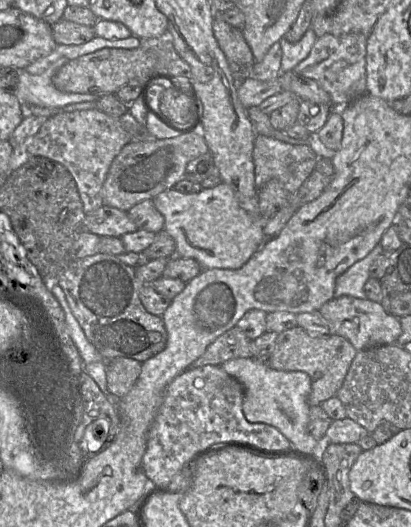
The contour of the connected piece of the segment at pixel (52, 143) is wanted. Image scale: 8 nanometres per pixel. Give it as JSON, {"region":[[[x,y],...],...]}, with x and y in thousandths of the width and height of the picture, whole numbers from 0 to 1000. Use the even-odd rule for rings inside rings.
{"region":[[[236,207],[153,213],[112,226],[92,252],[51,277],[51,294],[105,296],[163,319],[180,338],[207,406],[251,389],[248,355],[277,300],[319,269],[292,224]]]}

